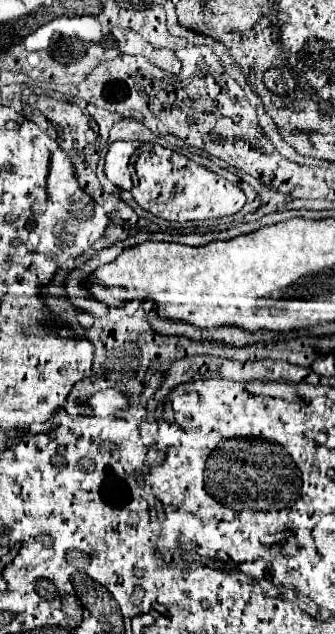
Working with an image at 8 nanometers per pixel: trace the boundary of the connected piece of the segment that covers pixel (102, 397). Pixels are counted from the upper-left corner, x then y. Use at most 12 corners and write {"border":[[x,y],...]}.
{"border":[[98,391],[90,399],[94,415],[118,415],[128,409],[120,391]]}

